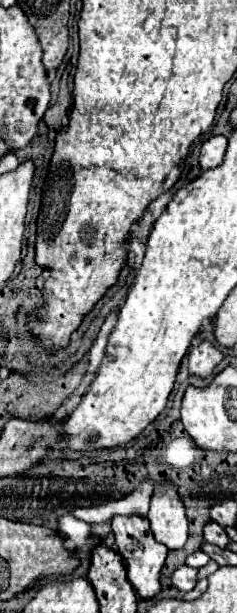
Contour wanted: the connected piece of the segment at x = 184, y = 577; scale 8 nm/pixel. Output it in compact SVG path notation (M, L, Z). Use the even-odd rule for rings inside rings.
M183 565L171 575L171 581L179 591L191 591L197 585L197 573L199 573L197 569Z

